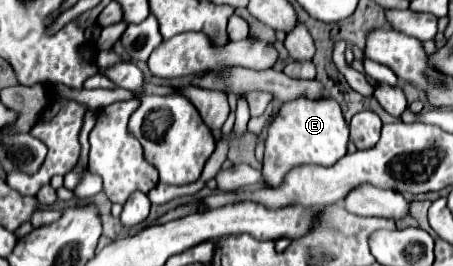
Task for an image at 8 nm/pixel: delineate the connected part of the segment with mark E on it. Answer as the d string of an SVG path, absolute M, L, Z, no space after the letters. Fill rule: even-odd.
M298 98L294 102L286 102L268 128L264 152L266 182L270 186L280 186L292 168L306 164L330 166L338 162L342 156L346 156L346 152L348 152L348 124L336 100L324 98L322 102L310 102L308 98Z

